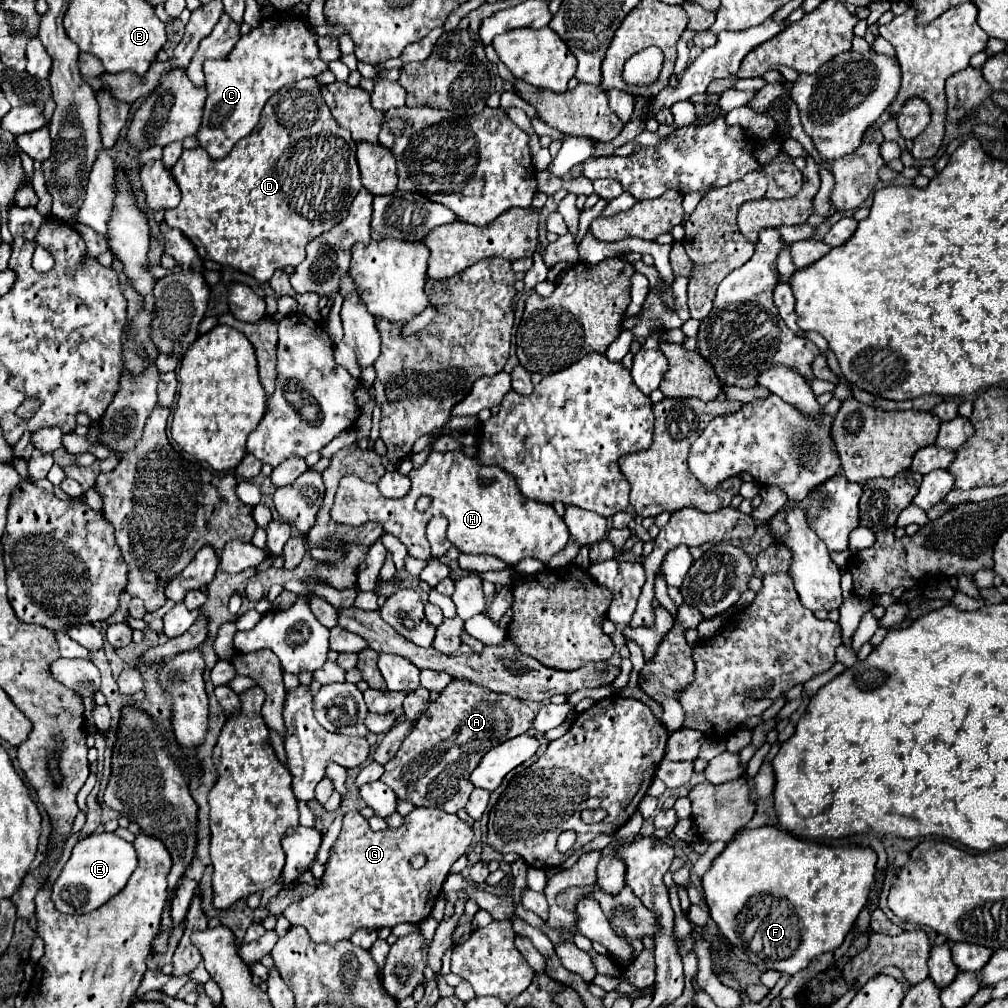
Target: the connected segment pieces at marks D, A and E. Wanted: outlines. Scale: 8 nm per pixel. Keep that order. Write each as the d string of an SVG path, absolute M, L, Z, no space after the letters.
M315 77L285 85L271 95L255 131L243 137L225 159L213 161L203 147L183 151L171 175L183 197L179 207L165 211L165 223L189 237L201 259L239 269L259 283L267 283L285 265L297 267L305 259L305 245L339 223L363 187L355 159L355 141L333 119Z
M453 679L439 697L429 703L429 709L419 717L419 721L413 723L413 729L403 739L397 755L385 763L381 781L395 791L399 801L409 801L415 807L433 807L457 813L465 807L473 791L469 775L481 761L477 745L483 743L485 753L511 737L527 733L533 719L535 715L525 701L487 691L469 681Z
M93 833L73 847L69 861L65 863L57 881L53 883L51 899L61 913L67 915L91 913L127 885L135 867L137 867L137 853L131 843L117 837L115 833L99 833L99 835Z

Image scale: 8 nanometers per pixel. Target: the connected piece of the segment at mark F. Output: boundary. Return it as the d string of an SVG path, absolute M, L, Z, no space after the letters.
M757 827L757 829L741 829L731 843L723 849L723 853L713 861L711 869L703 875L703 889L705 889L705 901L709 907L711 919L717 923L721 935L737 949L741 949L753 965L765 965L765 969L775 969L781 973L797 973L809 965L811 959L819 957L821 953L837 949L845 935L851 931L859 911L865 907L869 893L875 885L875 867L877 867L877 855L871 847L835 847L835 845L821 845L821 843L807 843L795 837L789 837L781 833L777 827Z

